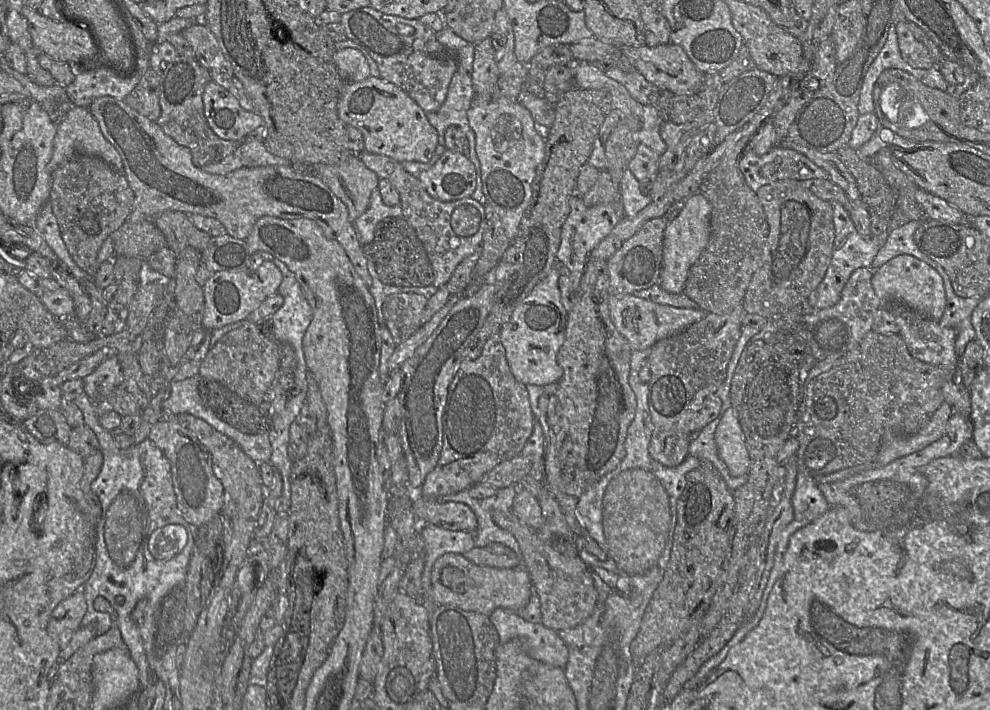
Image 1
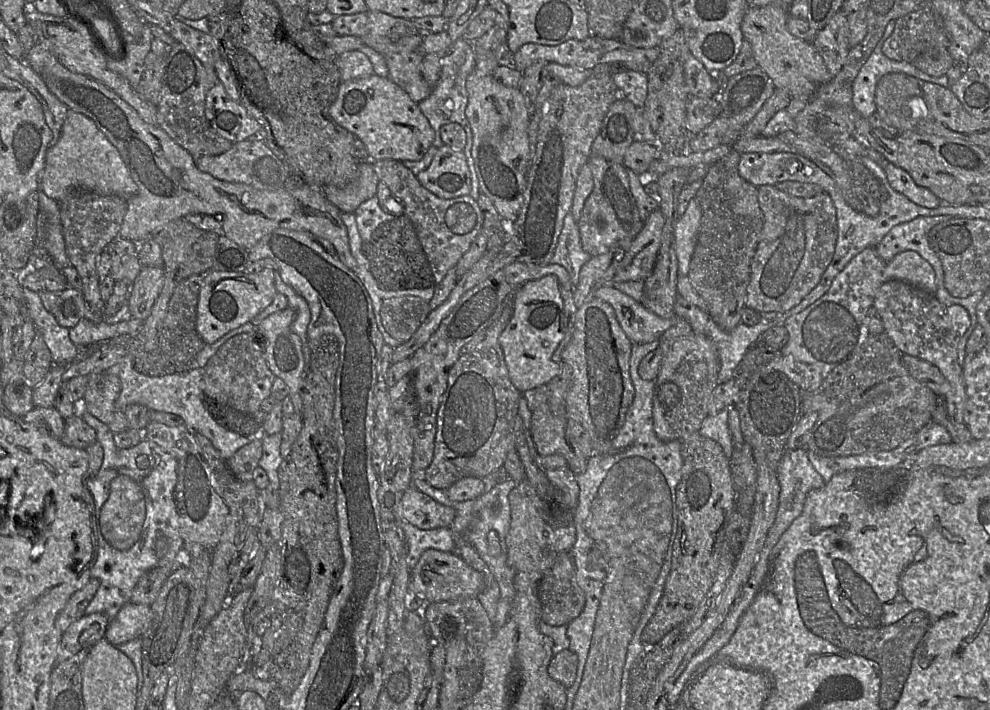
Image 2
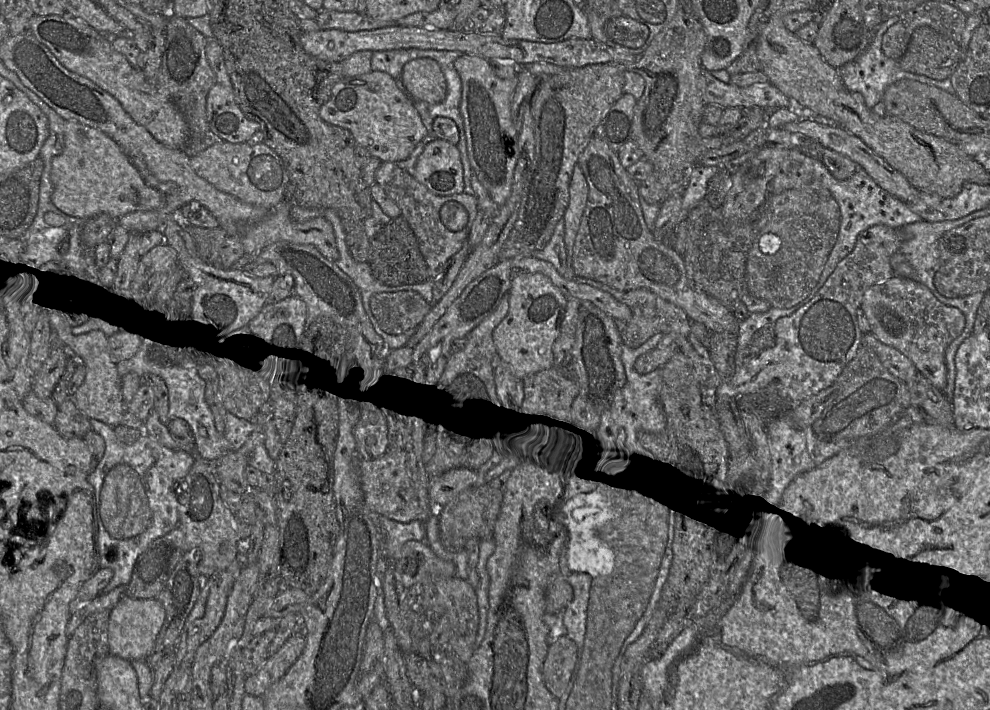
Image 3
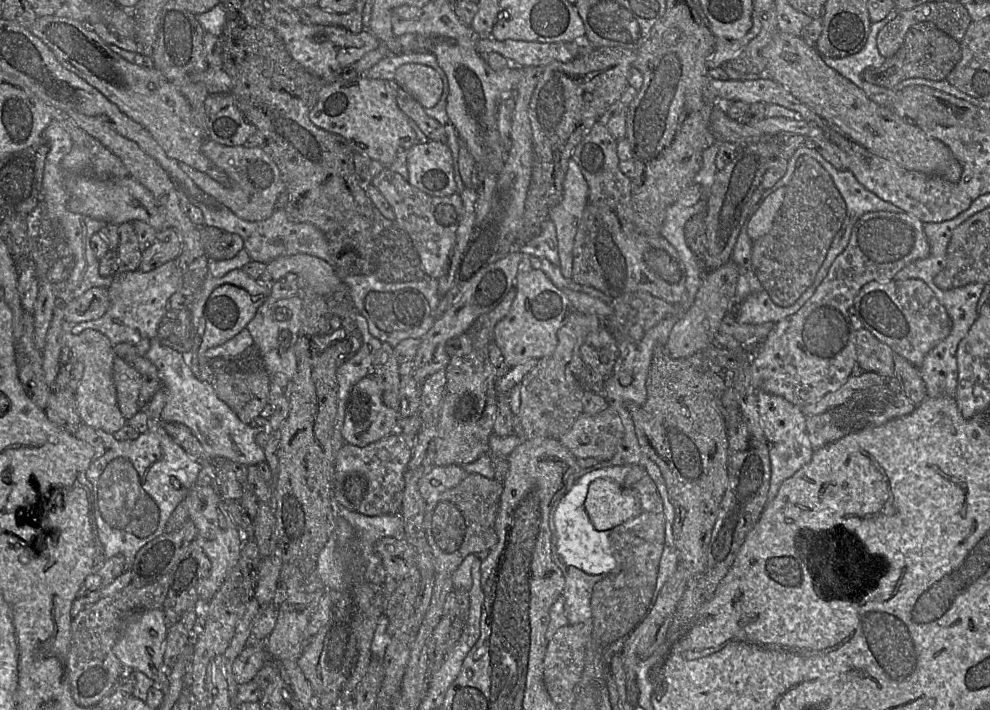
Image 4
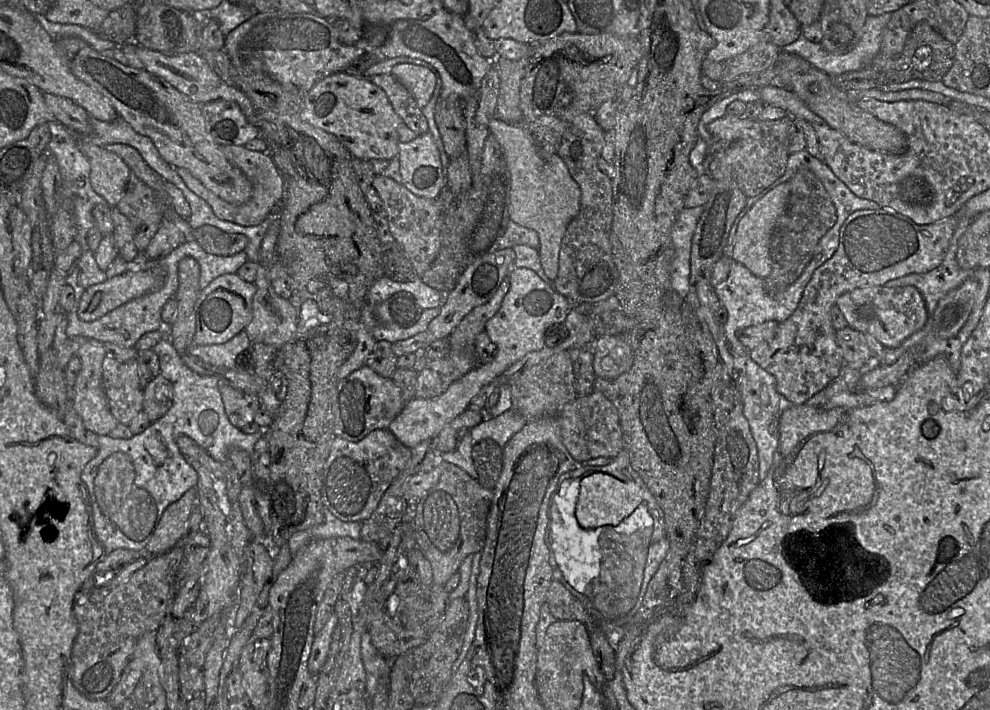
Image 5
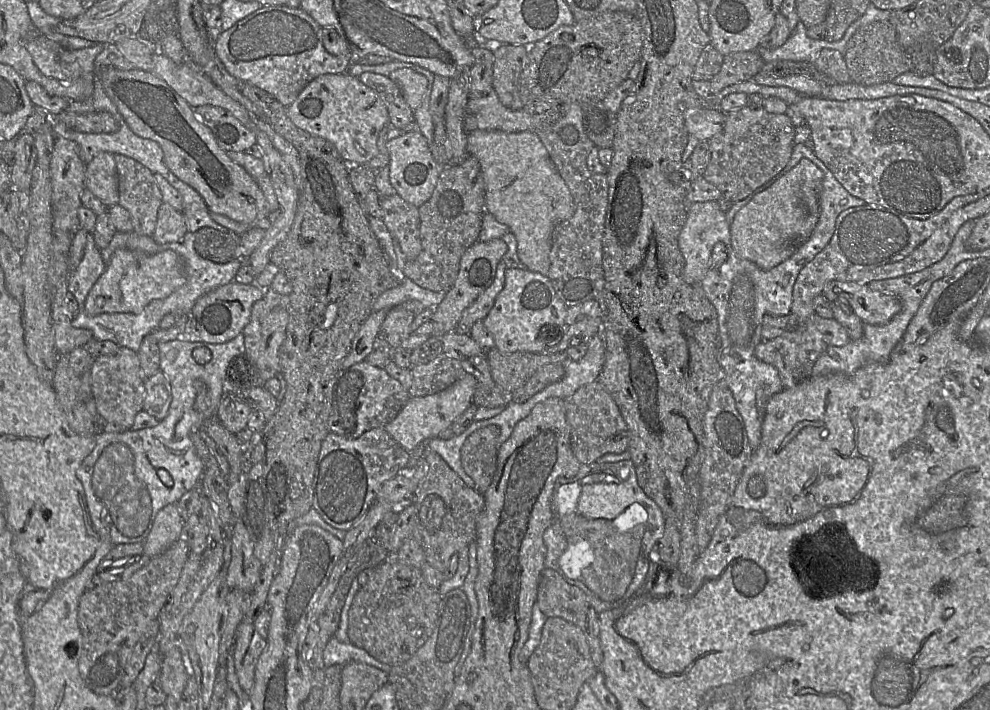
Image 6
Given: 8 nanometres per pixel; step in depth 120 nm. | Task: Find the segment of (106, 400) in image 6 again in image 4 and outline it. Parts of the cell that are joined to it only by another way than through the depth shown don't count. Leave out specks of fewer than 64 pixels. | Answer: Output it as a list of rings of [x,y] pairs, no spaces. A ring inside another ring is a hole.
[[[115,356],[113,362],[113,380],[117,393],[118,407],[123,417],[128,420],[141,409],[139,394],[142,375],[124,359]]]

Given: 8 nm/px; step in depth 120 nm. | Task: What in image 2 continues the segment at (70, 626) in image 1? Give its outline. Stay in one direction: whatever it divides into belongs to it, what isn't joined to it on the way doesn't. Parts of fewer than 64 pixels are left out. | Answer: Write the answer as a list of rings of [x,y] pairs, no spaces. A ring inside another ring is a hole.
[[[90,578],[81,589],[73,593],[55,619],[55,626],[59,631],[65,632],[73,622],[84,615],[85,608],[94,597],[99,585],[98,579]]]

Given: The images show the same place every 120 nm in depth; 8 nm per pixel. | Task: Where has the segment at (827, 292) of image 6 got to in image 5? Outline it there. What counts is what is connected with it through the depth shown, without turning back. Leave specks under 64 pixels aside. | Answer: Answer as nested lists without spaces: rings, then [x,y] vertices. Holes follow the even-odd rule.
[[[913,286],[859,287],[842,294],[836,305],[842,311],[849,327],[863,334],[871,334],[886,348],[900,346],[904,340],[922,329],[929,320],[925,301]]]

